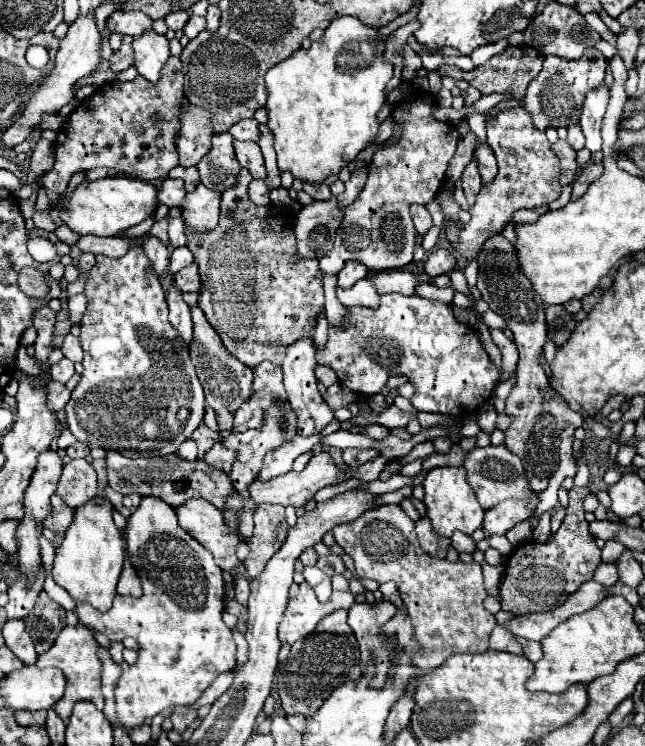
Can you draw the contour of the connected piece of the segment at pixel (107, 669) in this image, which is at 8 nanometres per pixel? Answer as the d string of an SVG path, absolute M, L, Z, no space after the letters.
M100 649L100 661L102 661L102 693L106 699L106 707L104 707L104 715L110 721L118 721L116 719L116 709L114 709L114 683L120 677L122 669L120 665L116 665L108 653L108 649Z

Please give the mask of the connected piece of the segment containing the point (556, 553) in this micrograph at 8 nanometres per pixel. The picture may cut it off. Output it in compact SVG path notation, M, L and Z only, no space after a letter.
M574 487L568 503L568 513L560 529L552 535L548 543L524 543L506 561L506 575L500 585L502 609L512 615L528 615L556 609L566 601L566 597L580 589L582 583L592 579L596 567L602 563L600 549L588 531L588 521L584 519L582 499L590 493L588 487Z

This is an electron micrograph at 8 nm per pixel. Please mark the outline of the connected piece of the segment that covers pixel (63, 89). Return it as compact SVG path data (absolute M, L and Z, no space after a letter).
M94 15L90 17L78 17L74 25L70 25L68 35L60 41L60 49L56 55L56 63L54 69L40 81L38 89L34 91L32 99L26 103L24 111L20 113L20 117L2 133L2 143L8 149L14 149L18 143L22 143L32 131L40 129L44 115L56 115L66 103L70 103L70 99L74 97L74 87L76 83L86 77L88 73L92 73L100 61L100 53L98 53L98 45L100 45L100 33L96 27L96 19Z

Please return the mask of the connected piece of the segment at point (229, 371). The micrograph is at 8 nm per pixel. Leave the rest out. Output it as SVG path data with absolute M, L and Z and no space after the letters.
M192 307L190 311L192 311L192 321L194 321L192 347L188 347L190 359L192 359L192 365L196 367L200 383L204 387L206 403L216 411L218 427L228 429L228 427L232 427L232 413L240 407L240 403L248 401L252 395L252 369L248 369L244 363L240 363L236 357L232 357L232 353L222 345L218 333L212 329L212 325L208 325L200 307Z

